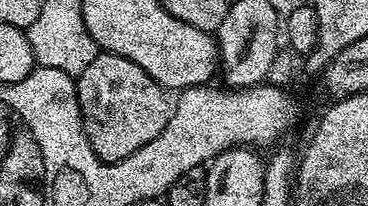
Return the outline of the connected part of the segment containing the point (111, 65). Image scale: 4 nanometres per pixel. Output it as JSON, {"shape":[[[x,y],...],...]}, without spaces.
{"shape":[[[98,52],[76,81],[80,129],[88,136],[88,144],[92,144],[92,152],[96,152],[101,162],[124,160],[164,132],[170,119],[171,99],[166,99],[167,91],[140,64],[132,64],[124,56]]]}

